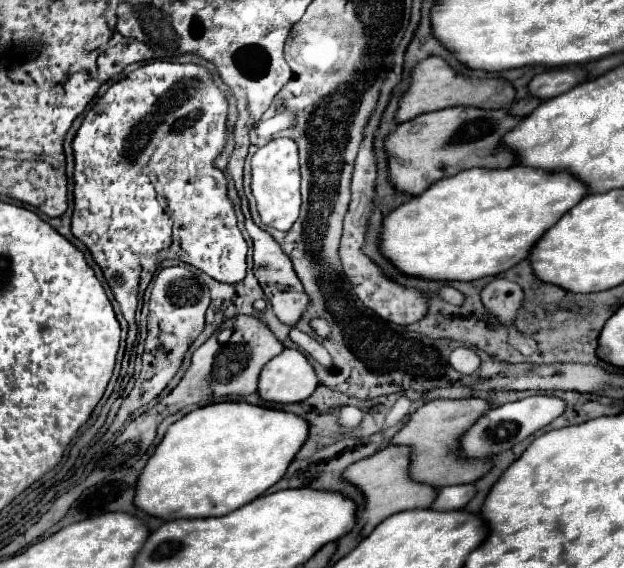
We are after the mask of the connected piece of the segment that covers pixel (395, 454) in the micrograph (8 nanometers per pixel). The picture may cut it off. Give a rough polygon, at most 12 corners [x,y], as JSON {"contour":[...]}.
{"contour":[[389,444],[343,476],[367,496],[367,536],[439,494],[409,478],[409,446]]}

